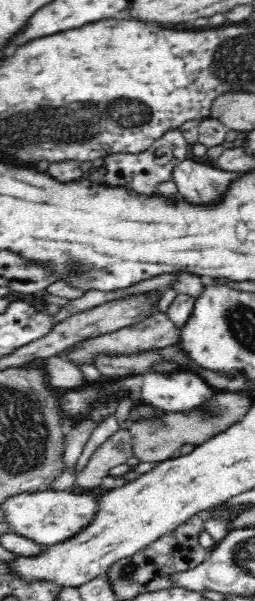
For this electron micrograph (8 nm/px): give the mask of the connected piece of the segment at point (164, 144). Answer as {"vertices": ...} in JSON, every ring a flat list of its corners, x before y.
{"vertices":[[175,128,169,130,165,132,165,135,161,136,160,140,155,141,147,152,141,152,141,154,118,153,104,158,103,166,107,170,107,174,105,174,103,184,109,186,109,188,117,188,117,186,129,188,131,192,145,194,145,196,157,194,157,186,161,182,173,180,173,169,178,164,181,164,181,161,188,160,192,157,190,148,191,145,187,143,180,129]]}

